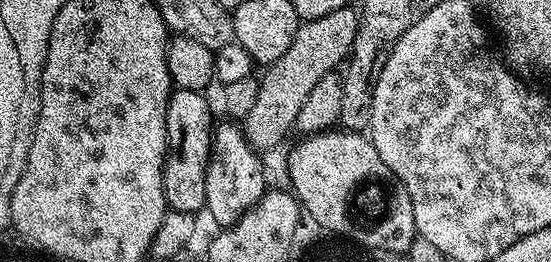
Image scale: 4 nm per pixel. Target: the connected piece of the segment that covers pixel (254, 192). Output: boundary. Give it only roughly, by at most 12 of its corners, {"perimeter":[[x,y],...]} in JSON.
{"perimeter":[[215,124],[205,212],[236,224],[268,192],[241,124]]}

